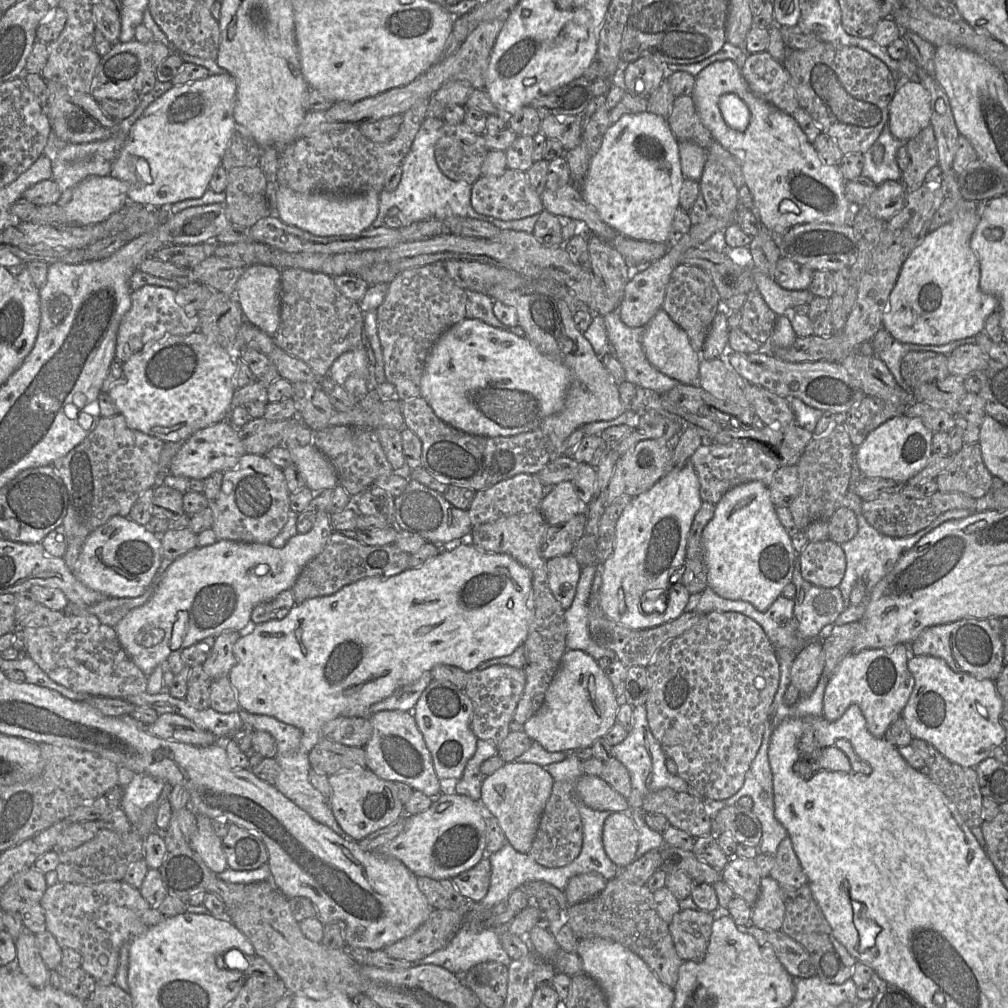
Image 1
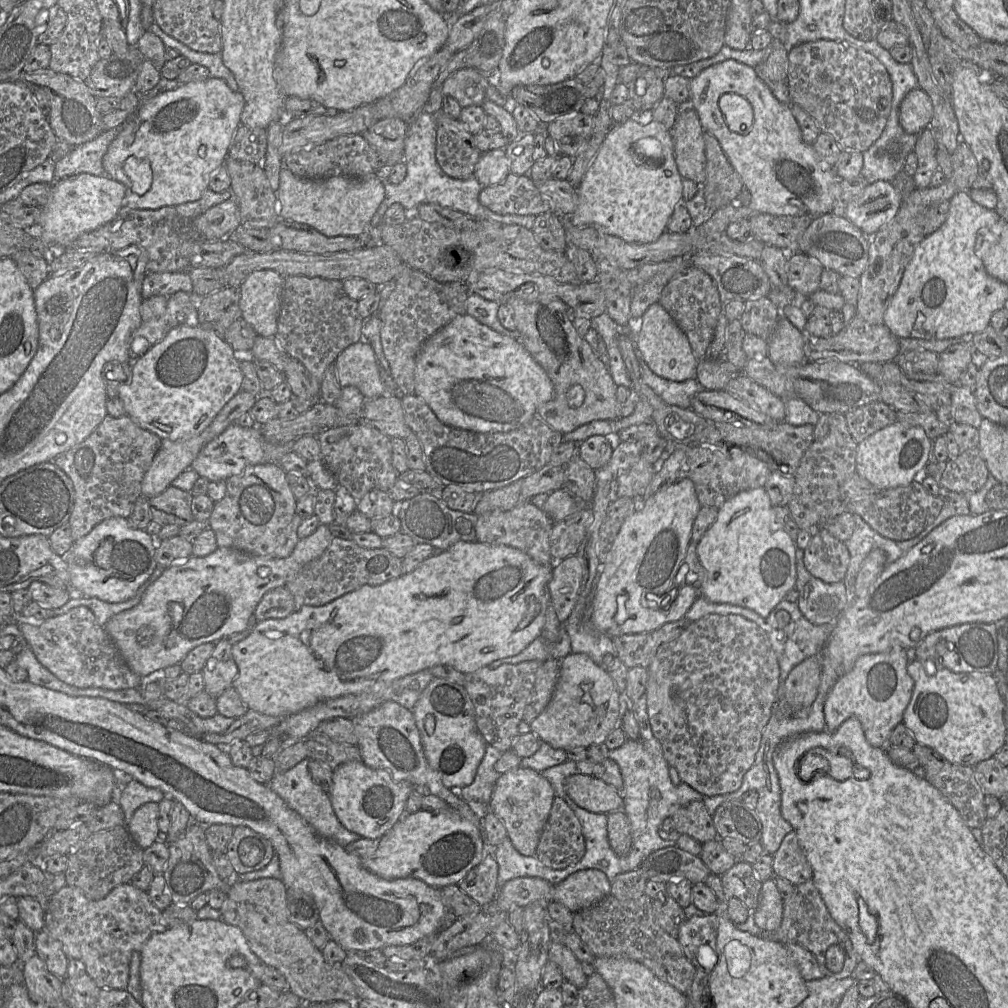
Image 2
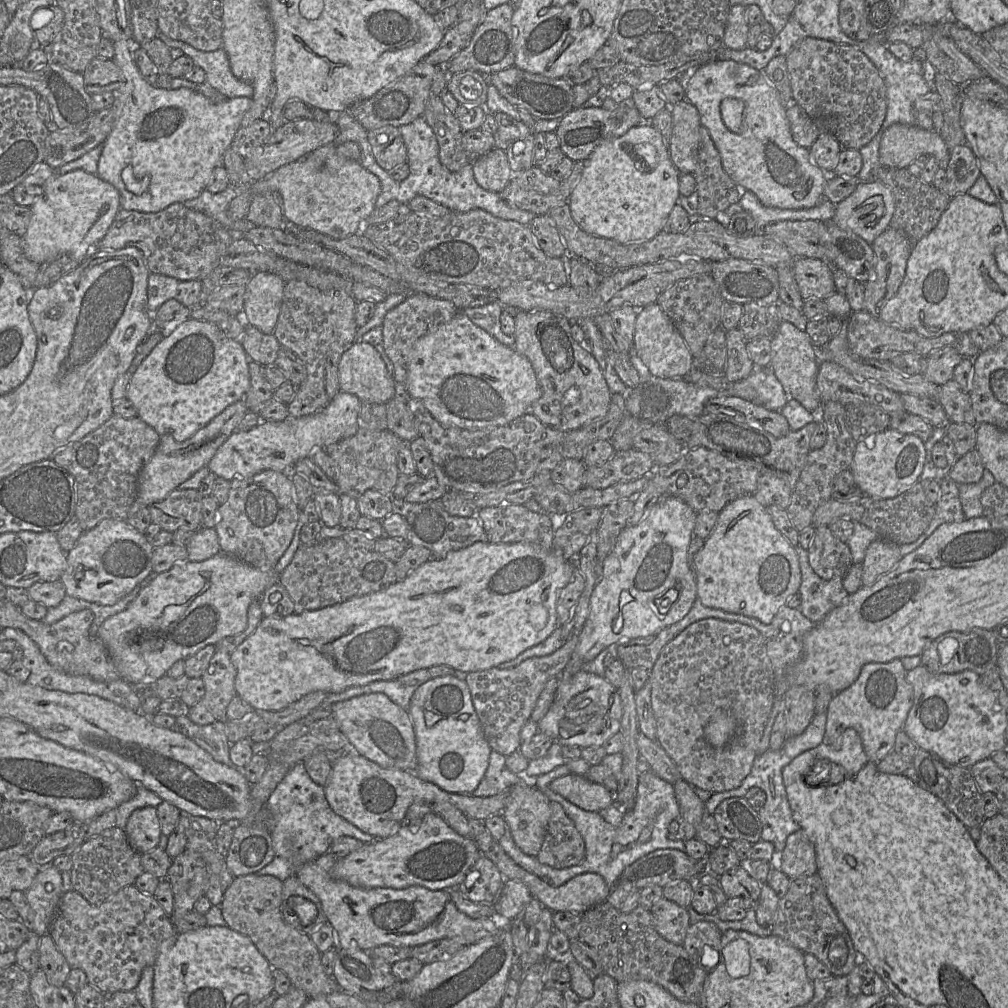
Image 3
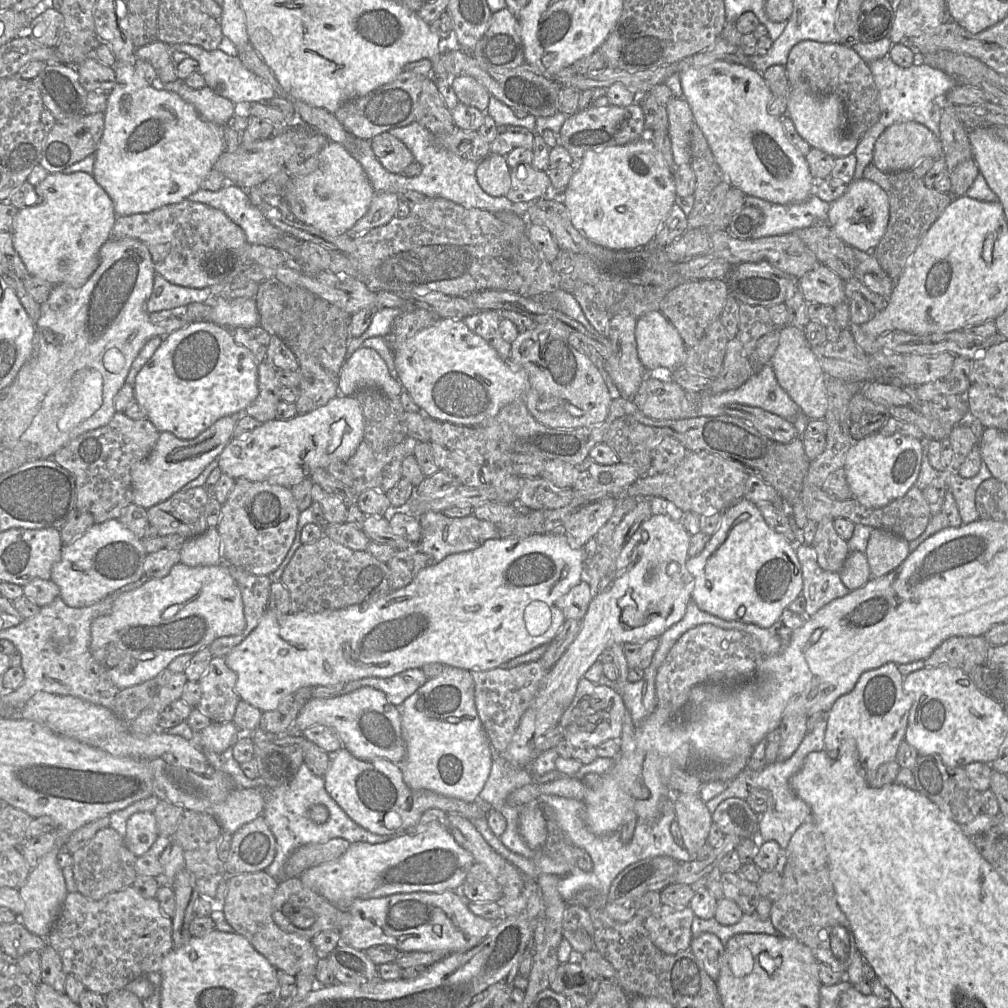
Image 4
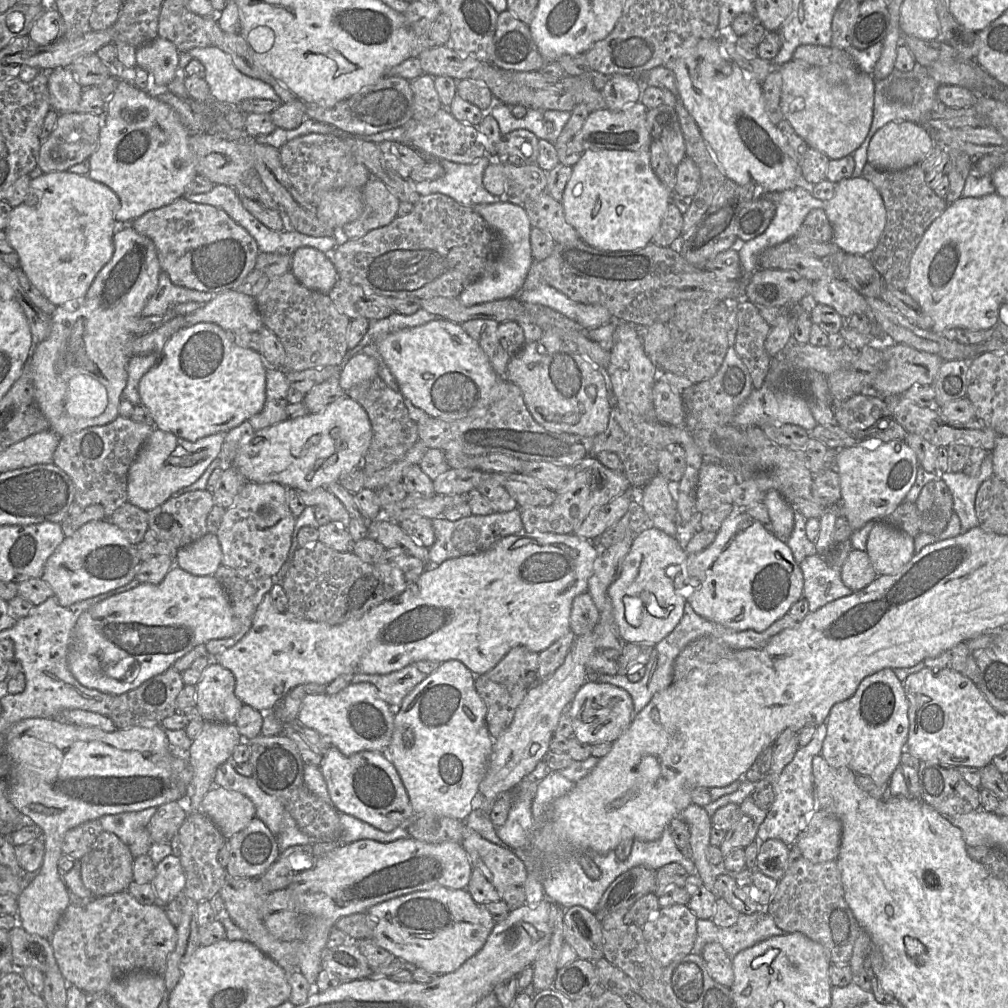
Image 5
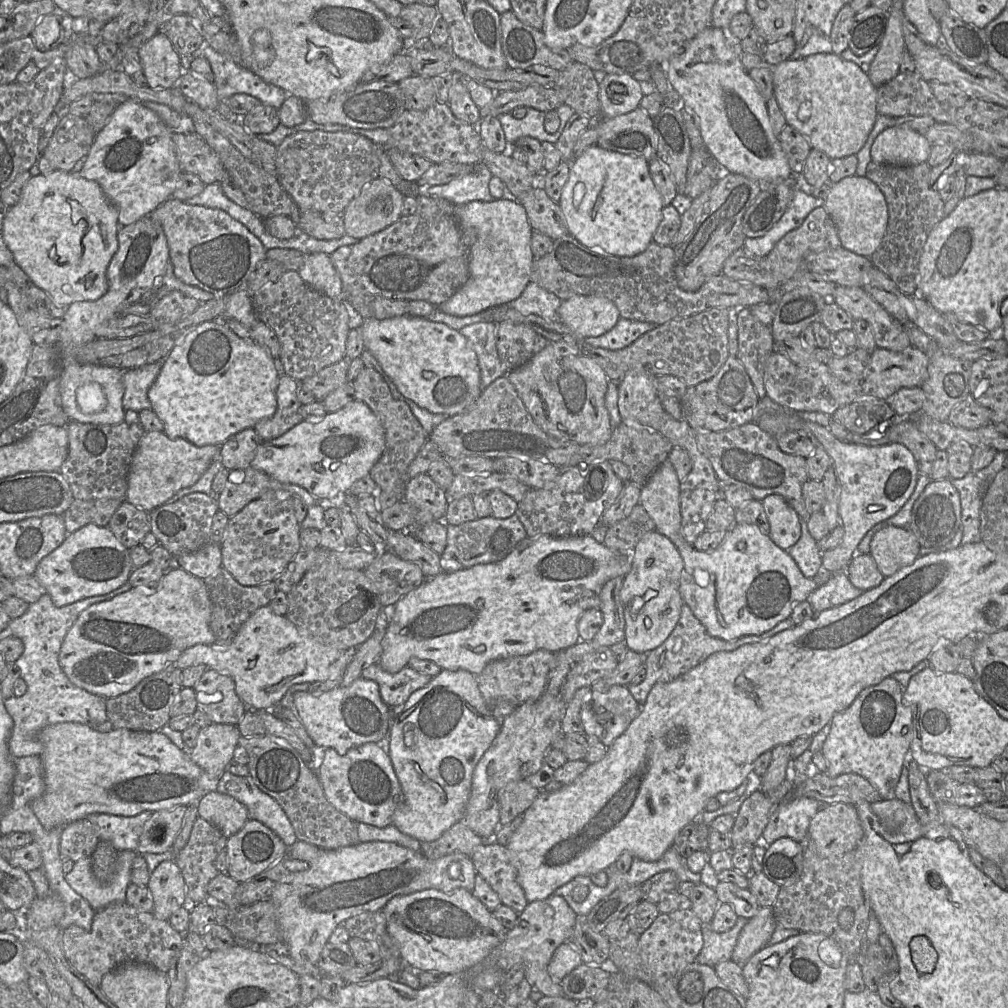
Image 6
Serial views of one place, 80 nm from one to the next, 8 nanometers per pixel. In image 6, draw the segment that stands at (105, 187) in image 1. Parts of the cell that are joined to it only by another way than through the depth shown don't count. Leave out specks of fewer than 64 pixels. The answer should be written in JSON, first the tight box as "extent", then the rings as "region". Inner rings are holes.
{"extent":[1,171,118,308],"region":[[[64,171],[31,177],[17,204],[8,208],[1,231],[14,262],[60,308],[67,308],[75,302],[95,301],[107,292],[106,272],[118,250],[117,233],[118,209],[101,186],[93,180]]]}

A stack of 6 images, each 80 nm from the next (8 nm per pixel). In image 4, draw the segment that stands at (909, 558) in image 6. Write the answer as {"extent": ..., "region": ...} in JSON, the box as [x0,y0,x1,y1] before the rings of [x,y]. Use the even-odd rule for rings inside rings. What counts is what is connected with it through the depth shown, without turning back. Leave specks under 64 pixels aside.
{"extent":[865,529,910,578],"region":[[[874,529],[865,554],[872,578],[881,578],[905,561],[910,554],[909,542],[889,531]]]}

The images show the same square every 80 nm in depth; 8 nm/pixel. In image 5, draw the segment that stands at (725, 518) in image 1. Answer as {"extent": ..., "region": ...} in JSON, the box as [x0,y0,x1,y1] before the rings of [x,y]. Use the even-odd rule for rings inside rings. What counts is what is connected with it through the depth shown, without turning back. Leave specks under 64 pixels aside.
{"extent":[679,509,803,632],"region":[[[736,509],[724,520],[707,549],[688,554],[687,571],[689,586],[685,585],[679,592],[693,610],[713,623],[736,631],[763,632],[803,598],[803,573],[786,541],[767,531],[743,509]]]}

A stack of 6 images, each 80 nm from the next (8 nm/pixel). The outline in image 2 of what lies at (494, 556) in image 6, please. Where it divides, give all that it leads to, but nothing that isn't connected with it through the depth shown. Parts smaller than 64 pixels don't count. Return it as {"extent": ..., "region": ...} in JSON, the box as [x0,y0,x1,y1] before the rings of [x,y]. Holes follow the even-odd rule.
{"extent":[395,490,477,551],"region":[[[424,490],[417,496],[396,504],[395,515],[401,523],[401,532],[409,535],[416,544],[430,544],[436,551],[444,551],[459,541],[476,541],[477,515],[450,509],[435,491]]]}

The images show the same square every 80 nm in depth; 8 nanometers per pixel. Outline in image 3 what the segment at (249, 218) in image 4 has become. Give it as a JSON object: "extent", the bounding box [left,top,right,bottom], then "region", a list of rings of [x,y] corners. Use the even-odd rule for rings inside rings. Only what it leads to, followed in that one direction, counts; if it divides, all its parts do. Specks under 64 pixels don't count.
{"extent":[183,185,254,237],"region":[[[230,185],[220,193],[211,193],[204,189],[201,194],[191,200],[183,202],[184,206],[205,215],[210,216],[222,226],[234,233],[235,236],[243,237],[243,234],[254,227],[246,219],[233,221],[229,218],[227,210],[230,202],[238,195],[238,190]]]}

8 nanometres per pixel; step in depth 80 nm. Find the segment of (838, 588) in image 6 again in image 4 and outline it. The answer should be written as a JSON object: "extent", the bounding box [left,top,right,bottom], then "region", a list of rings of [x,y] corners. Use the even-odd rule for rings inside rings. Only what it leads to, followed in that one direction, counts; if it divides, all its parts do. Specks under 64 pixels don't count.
{"extent":[795,544,851,617],"region":[[[796,544],[795,552],[802,569],[806,617],[813,616],[830,602],[851,592],[843,584],[840,572],[825,571],[819,566],[816,552],[811,545]]]}

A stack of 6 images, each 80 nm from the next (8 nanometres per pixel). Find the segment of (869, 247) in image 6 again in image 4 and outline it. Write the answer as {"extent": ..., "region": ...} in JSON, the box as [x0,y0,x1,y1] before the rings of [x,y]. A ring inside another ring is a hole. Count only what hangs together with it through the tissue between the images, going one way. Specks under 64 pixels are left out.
{"extent":[828,180,890,253],"region":[[[853,180],[843,196],[830,204],[828,224],[845,244],[864,252],[873,253],[886,233],[890,218],[890,204],[887,193],[875,182]]]}

